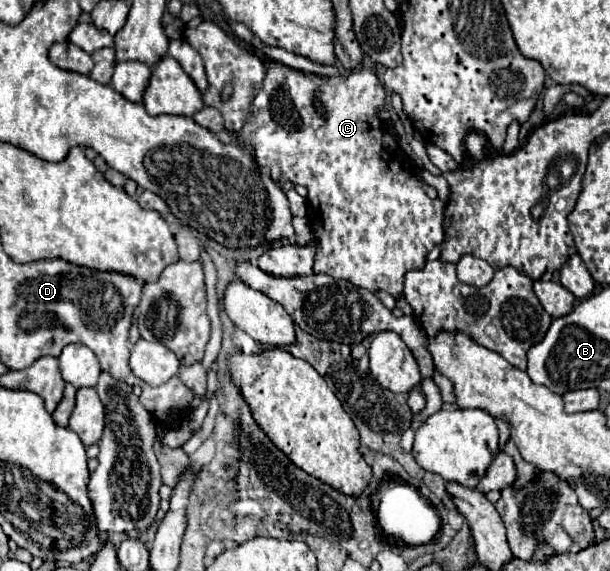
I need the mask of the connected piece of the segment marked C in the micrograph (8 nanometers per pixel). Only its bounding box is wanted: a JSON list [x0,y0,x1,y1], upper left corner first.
[237,63,445,297]

